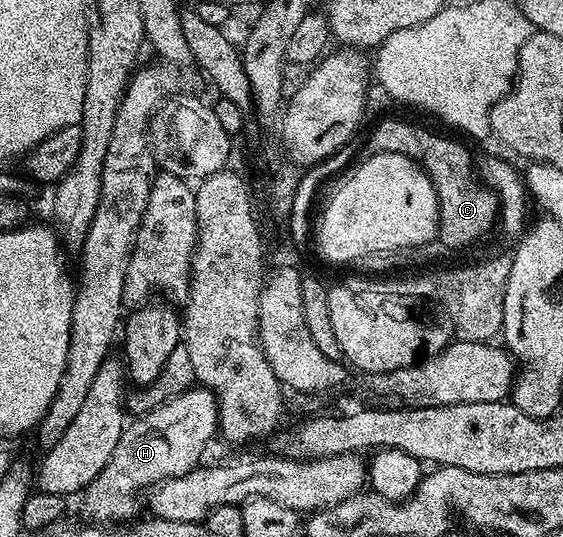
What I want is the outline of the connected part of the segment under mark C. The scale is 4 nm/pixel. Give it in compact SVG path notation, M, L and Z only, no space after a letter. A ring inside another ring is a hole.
M387 118L367 138L368 151L382 152L394 150L405 156L421 160L421 165L435 186L439 201L438 245L459 250L471 246L478 238L483 238L496 225L500 217L500 203L497 194L483 185L473 173L471 175L471 154L459 142L442 138L423 126L402 122L399 118Z

